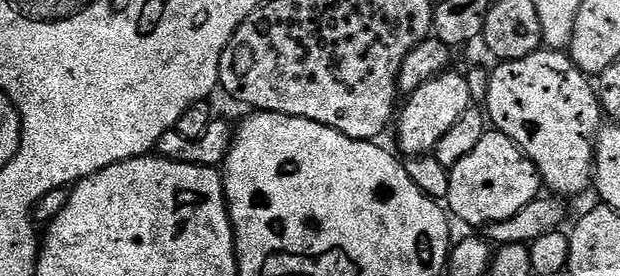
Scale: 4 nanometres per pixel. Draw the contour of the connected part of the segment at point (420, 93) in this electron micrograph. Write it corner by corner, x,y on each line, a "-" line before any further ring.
448,69
442,75
425,81
415,91
410,92
406,99
407,104
404,107
402,104
401,110
397,115
397,127
399,123
399,147
404,151
404,156
407,157
432,154
437,141
441,141
441,137
445,137
445,133
449,133
450,127
457,122
457,117
461,117
461,113
465,113
473,105
465,74
457,73
455,69

